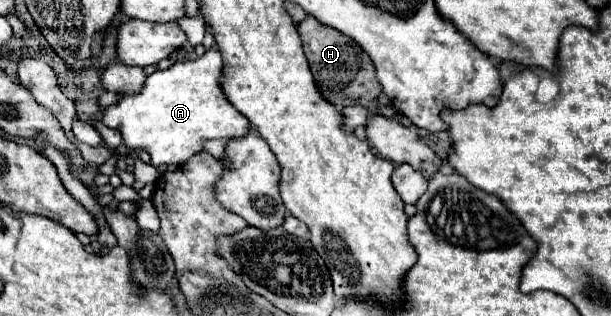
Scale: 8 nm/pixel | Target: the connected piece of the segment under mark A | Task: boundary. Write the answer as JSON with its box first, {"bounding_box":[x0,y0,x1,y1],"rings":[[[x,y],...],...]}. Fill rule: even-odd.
{"bounding_box":[103,47,251,167],"rings":[[[215,47],[205,51],[205,55],[199,59],[181,61],[169,69],[155,71],[147,77],[139,95],[121,95],[117,105],[107,107],[103,113],[103,123],[121,131],[123,143],[129,149],[145,147],[155,167],[163,163],[181,165],[189,157],[201,153],[205,141],[219,137],[245,137],[251,129],[249,119],[225,97],[221,73],[223,59]]]}

